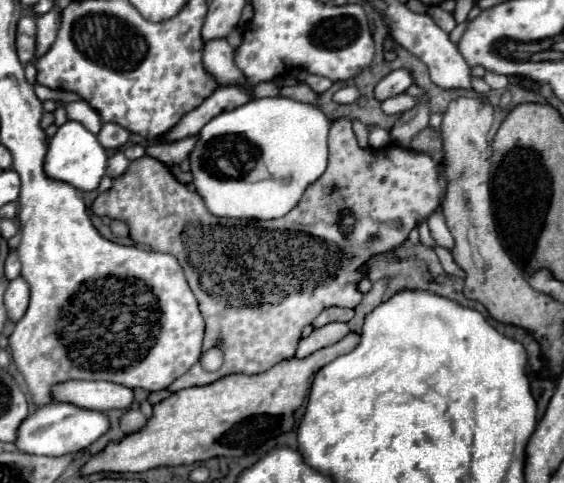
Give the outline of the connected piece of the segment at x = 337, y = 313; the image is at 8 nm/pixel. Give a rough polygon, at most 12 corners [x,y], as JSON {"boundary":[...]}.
{"boundary":[[345,308],[323,310],[315,320],[339,320],[353,318],[353,310]]}

